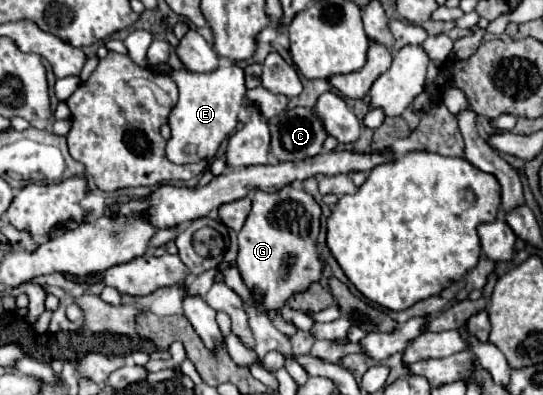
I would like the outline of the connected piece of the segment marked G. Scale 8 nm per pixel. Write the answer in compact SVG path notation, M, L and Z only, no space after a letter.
M285 186L273 194L263 190L253 194L253 208L239 232L235 266L245 286L259 296L259 302L251 302L257 312L277 312L281 316L281 308L287 306L293 294L307 292L311 284L323 278L325 260L317 250L319 224L321 208L313 196L301 188Z

